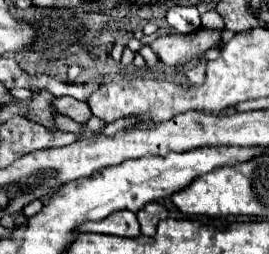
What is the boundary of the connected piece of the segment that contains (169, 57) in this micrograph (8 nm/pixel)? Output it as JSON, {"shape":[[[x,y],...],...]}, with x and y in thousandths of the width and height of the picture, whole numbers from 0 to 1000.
{"shape":[[[736,114],[729,130],[699,138],[602,138],[558,169],[565,201],[587,217],[595,240],[617,256],[684,256],[729,224],[743,224],[766,193],[818,169],[818,122]]]}

